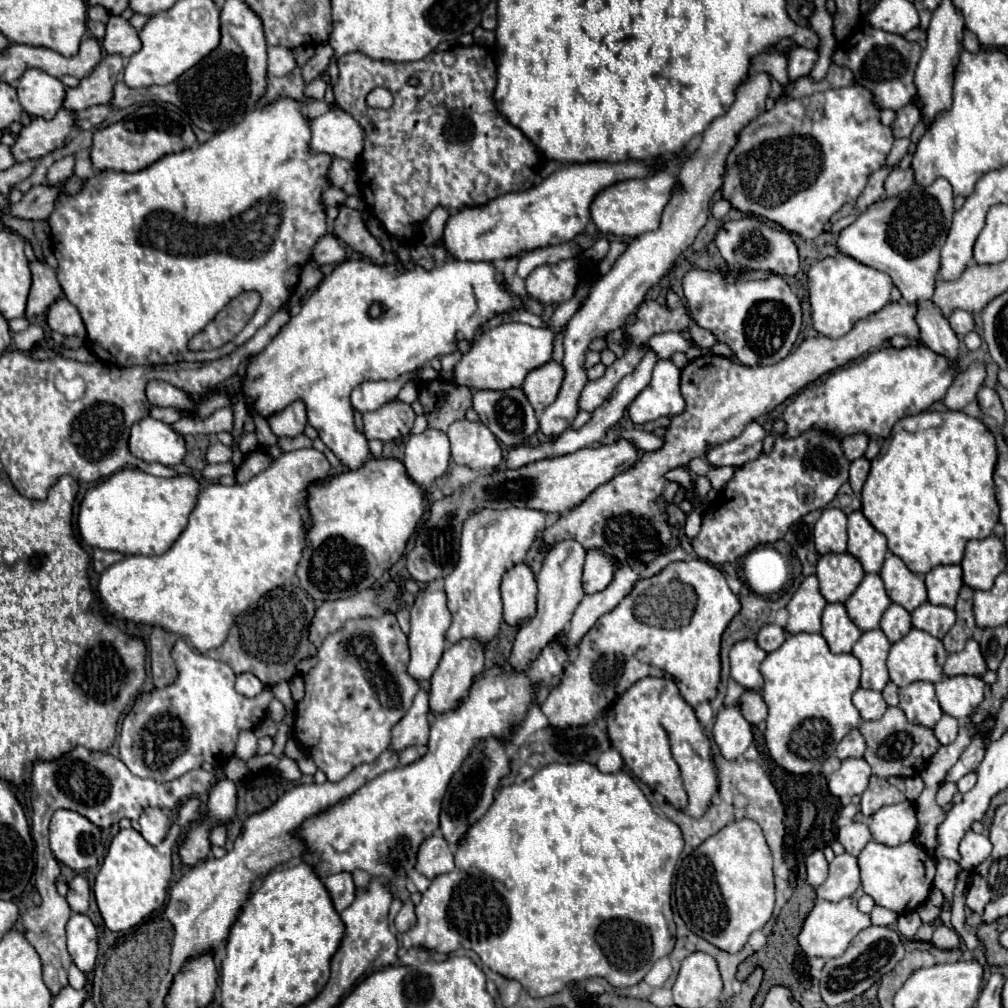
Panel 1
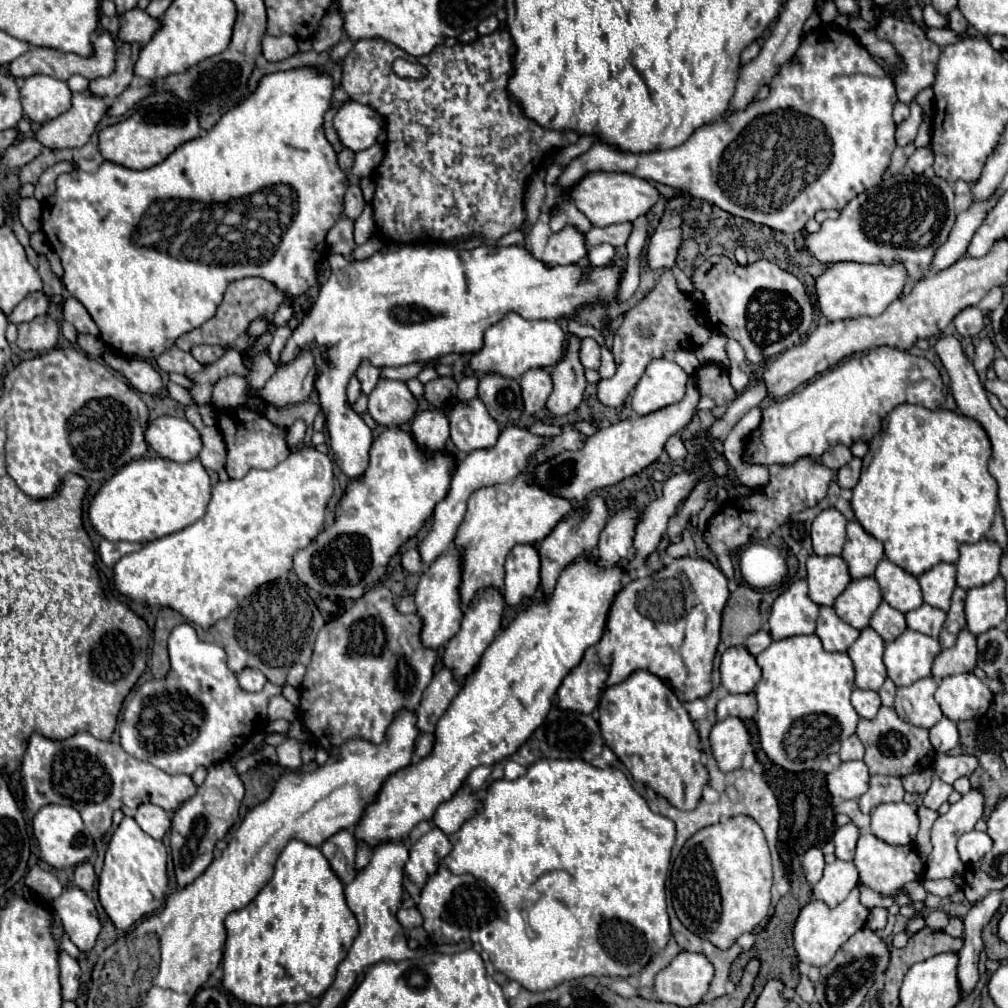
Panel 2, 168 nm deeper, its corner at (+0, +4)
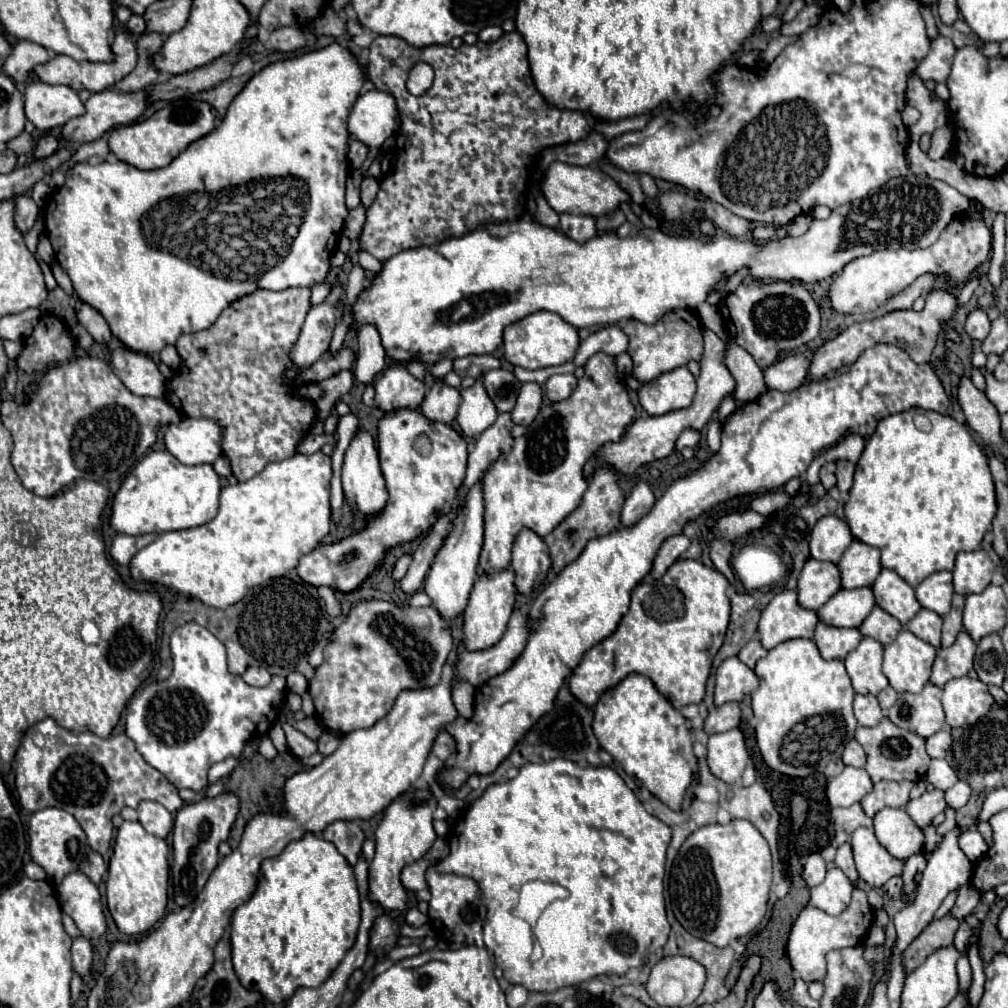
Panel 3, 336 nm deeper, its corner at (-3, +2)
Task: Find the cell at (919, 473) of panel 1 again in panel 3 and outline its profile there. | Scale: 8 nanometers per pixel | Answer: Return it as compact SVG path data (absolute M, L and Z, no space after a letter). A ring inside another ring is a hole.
M905 410L905 412L891 414L891 416L879 421L875 434L867 440L867 446L865 446L865 450L863 450L859 462L857 462L855 482L853 482L853 488L849 490L849 502L845 504L845 518L847 518L847 524L851 528L853 538L857 538L857 540L861 540L869 546L879 548L881 550L881 566L889 568L889 570L895 570L907 584L911 584L915 588L919 582L923 582L923 578L927 578L933 572L953 570L957 552L963 552L963 550L969 552L969 550L977 550L981 546L981 540L983 540L985 532L991 528L991 522L995 518L995 484L991 482L991 470L987 466L987 456L981 450L981 446L973 440L973 436L971 436L971 432L967 430L965 424L955 422L951 416L929 410L927 418L931 420L933 428L929 432L921 432L913 424L913 414L915 414L915 410Z

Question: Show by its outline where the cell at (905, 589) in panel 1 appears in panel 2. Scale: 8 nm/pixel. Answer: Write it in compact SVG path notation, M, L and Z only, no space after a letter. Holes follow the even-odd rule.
M882 560L876 568L876 574L874 574L878 586L880 586L880 592L882 592L882 598L896 610L900 612L910 612L910 610L916 610L918 606L922 606L922 592L920 592L920 586L918 586L918 580L908 574L906 570L902 570L900 566L892 564L890 560Z

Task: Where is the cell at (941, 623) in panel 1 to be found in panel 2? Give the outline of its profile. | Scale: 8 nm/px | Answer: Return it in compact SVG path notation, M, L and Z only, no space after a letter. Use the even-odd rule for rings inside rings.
M922 604L920 608L910 610L906 614L908 628L912 628L916 632L922 632L922 634L928 634L932 638L938 638L944 620L946 620L946 612L930 606L930 604Z

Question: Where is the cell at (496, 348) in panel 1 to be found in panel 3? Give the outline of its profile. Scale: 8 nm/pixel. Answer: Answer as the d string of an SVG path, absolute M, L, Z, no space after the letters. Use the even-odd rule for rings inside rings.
M553 312L529 314L503 330L503 358L509 364L521 366L527 370L565 364L575 356L577 346L579 346L577 328L573 328L571 324L567 324L563 318L559 318Z

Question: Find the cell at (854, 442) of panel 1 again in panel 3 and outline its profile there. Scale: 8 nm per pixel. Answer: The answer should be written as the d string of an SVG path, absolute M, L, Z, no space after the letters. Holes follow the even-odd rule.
M827 462L827 464L823 464L821 466L821 484L829 490L831 486L835 486L835 482L837 482L837 478L835 478L835 462Z

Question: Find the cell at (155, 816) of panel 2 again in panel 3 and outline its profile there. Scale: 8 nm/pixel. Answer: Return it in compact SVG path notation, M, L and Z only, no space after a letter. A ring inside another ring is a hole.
M141 802L137 806L141 826L159 838L165 838L173 828L173 814L157 802Z

